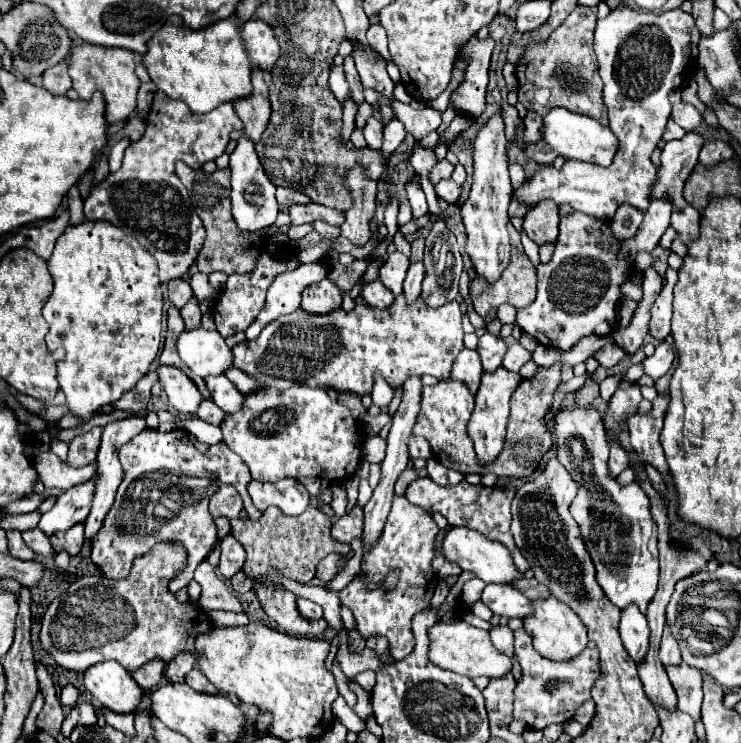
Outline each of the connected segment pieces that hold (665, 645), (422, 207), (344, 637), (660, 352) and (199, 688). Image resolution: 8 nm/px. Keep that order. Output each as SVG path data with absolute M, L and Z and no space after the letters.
M668 628L664 630L664 636L662 636L662 644L660 644L660 662L662 666L678 666L682 662L680 658L680 650L678 650L678 644L674 640L674 636L668 632Z
M412 174L410 180L406 182L406 192L408 192L408 200L410 200L410 206L412 206L414 218L420 218L420 216L428 214L428 202L426 202L424 190L422 190L416 174Z
M340 630L340 646L336 652L336 662L342 668L342 672L346 674L348 680L354 680L356 674L364 672L364 670L378 670L382 668L380 658L376 656L374 650L364 650L364 652L352 652L348 648L348 634L344 634Z
M662 342L660 346L656 346L656 352L652 356L642 360L644 374L654 378L654 380L658 380L658 378L662 378L670 370L672 362L674 362L674 350L672 350L672 346Z
M194 668L192 672L188 672L186 684L192 686L196 692L206 692L206 694L218 694L218 692L220 692L212 682L206 680L206 676L204 676L198 668Z

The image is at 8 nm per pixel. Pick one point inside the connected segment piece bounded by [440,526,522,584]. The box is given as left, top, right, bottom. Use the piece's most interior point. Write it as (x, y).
(490, 561)

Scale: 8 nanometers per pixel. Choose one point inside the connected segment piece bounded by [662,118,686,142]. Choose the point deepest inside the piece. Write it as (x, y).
(673, 130)

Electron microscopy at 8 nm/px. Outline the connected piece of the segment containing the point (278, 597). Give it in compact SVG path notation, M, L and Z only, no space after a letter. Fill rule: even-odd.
M256 584L254 590L258 592L260 604L264 608L264 612L276 620L276 624L280 626L282 632L294 634L294 636L308 636L308 638L322 638L324 632L328 630L326 620L300 620L298 612L294 610L294 602L292 602L292 594L280 586L270 588L264 584Z

